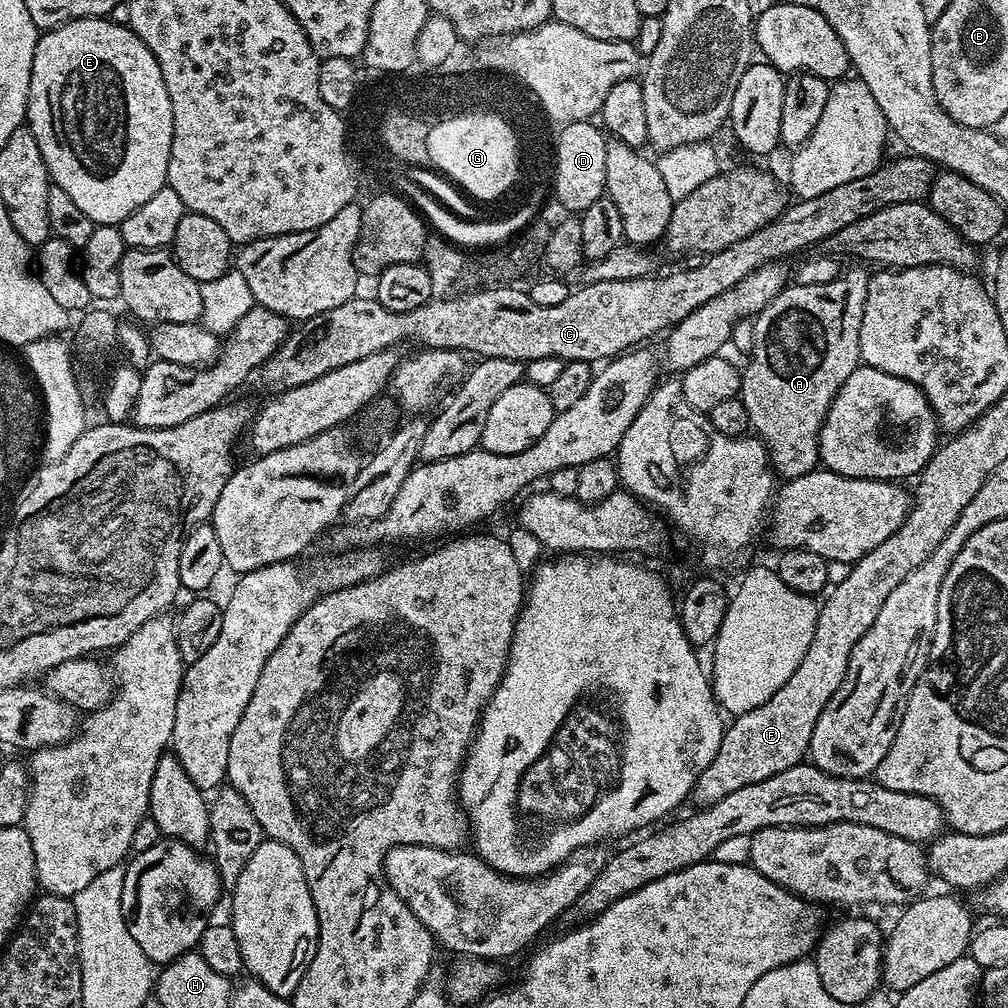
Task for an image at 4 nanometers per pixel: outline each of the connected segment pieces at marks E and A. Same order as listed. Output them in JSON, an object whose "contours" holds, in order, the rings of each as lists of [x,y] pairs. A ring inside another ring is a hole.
{"contours":[[[[91,16],[85,20],[72,20],[68,24],[60,24],[56,28],[47,29],[37,39],[34,50],[34,66],[30,74],[30,94],[28,95],[28,115],[26,127],[32,131],[34,138],[38,138],[38,150],[42,150],[42,158],[46,162],[51,183],[62,186],[66,194],[79,208],[98,224],[119,224],[142,202],[150,202],[158,190],[162,190],[168,183],[168,163],[170,162],[170,146],[174,134],[174,114],[170,106],[170,94],[166,90],[166,82],[162,78],[162,70],[150,54],[148,47],[138,38],[127,23],[115,24],[112,18]]],[[[845,267],[840,275],[834,277],[830,282],[819,284],[818,286],[802,286],[797,283],[786,286],[755,317],[753,350],[747,357],[746,361],[748,361],[748,365],[743,365],[742,368],[738,399],[746,406],[749,429],[755,433],[758,439],[764,443],[765,448],[768,449],[768,463],[771,464],[773,473],[781,481],[802,478],[802,474],[810,474],[817,471],[820,464],[820,428],[824,425],[826,414],[830,410],[830,406],[834,402],[834,398],[838,394],[842,382],[846,382],[846,378],[850,378],[850,374],[854,374],[854,370],[861,367],[860,331],[862,330],[862,314],[864,313],[864,303],[866,302],[866,294],[868,293],[870,272],[867,272],[867,267],[858,267],[862,268]]]]}

